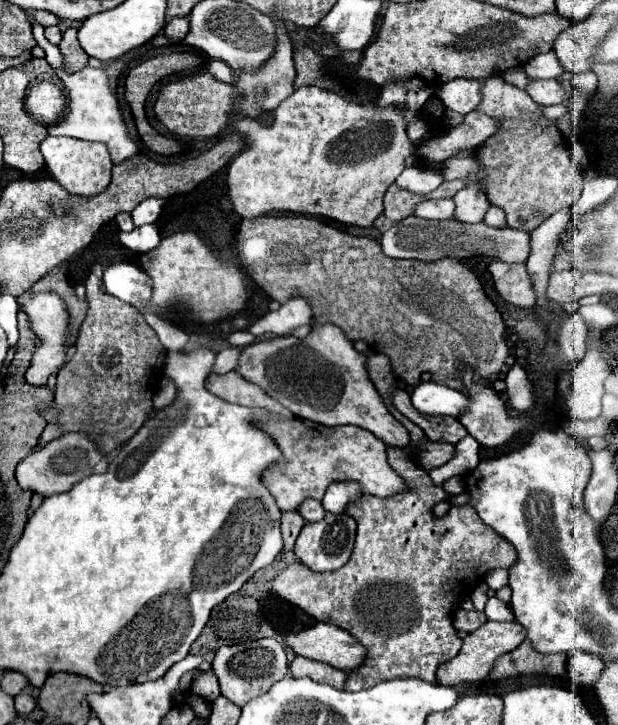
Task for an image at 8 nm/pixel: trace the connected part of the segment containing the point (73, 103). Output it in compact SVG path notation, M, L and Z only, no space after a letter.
M107 64L99 68L89 68L85 66L83 70L69 74L67 78L61 78L65 84L65 90L69 94L69 110L67 116L49 128L49 134L53 136L73 136L81 140L91 140L91 142L103 142L111 154L113 164L121 164L123 160L129 160L131 156L139 153L137 144L129 138L127 126L123 122L119 102L115 98L115 92L111 88L109 76L107 76Z

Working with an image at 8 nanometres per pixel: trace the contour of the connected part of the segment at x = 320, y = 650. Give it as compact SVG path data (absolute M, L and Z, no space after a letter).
M325 622L301 630L299 634L291 632L285 636L285 642L293 648L295 654L317 662L325 662L345 672L359 668L367 654L365 646L357 644L357 640L347 630L341 630Z

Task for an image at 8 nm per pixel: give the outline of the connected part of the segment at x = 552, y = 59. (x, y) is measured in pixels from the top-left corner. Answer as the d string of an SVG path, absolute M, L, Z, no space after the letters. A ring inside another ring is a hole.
M553 52L535 56L533 60L529 60L523 66L523 70L531 80L535 80L535 78L559 78L563 74L563 68Z

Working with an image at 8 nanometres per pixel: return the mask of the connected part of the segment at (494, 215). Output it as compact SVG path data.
M489 206L483 222L485 222L487 226L491 226L491 228L505 228L505 226L507 226L507 224L505 224L505 214L503 214L503 210L497 208L497 206Z

